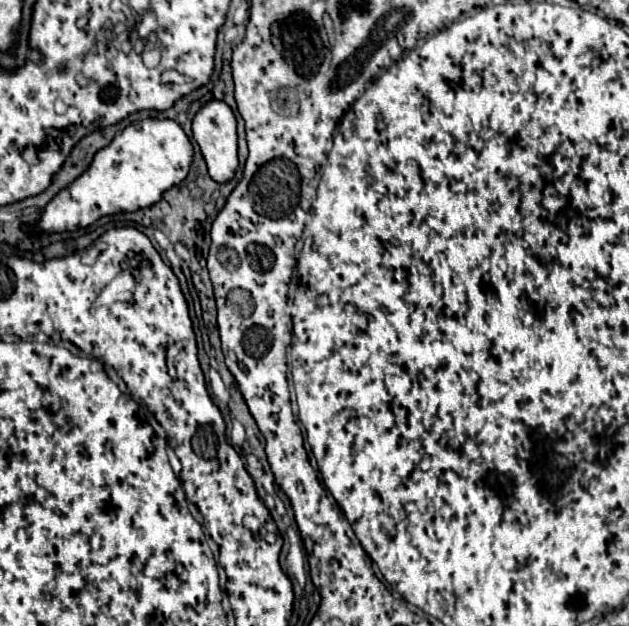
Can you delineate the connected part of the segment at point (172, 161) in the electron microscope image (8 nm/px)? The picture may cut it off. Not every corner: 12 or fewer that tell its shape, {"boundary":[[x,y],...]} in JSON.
{"boundary":[[146,117],[100,149],[36,223],[76,231],[154,205],[192,143]]}

